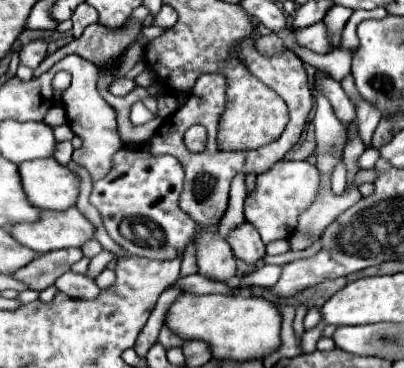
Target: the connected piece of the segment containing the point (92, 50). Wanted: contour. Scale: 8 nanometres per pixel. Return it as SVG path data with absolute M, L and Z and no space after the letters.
M127 19L121 27L117 29L105 29L105 25L99 23L91 23L83 35L75 41L71 41L69 45L57 49L55 53L47 55L43 59L43 63L33 71L33 77L43 75L45 71L49 71L57 61L61 61L63 57L75 53L81 55L83 59L89 59L91 63L95 63L97 67L105 67L115 63L123 51L135 41L135 33L139 31L139 19Z

